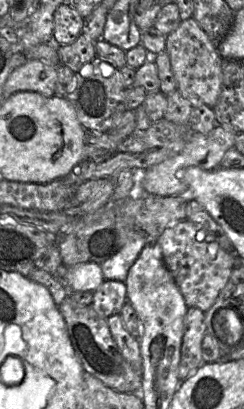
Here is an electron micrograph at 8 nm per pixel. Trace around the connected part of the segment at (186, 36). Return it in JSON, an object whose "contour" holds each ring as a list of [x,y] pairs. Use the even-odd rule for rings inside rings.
{"contour":[[[193,17],[183,20],[176,30],[166,36],[166,51],[181,95],[192,107],[207,105],[213,108],[221,93],[222,57]]]}

